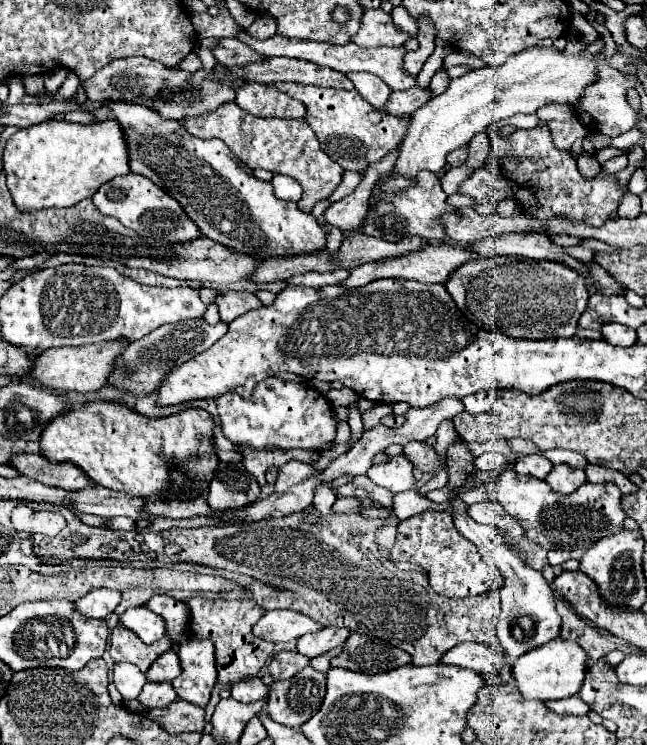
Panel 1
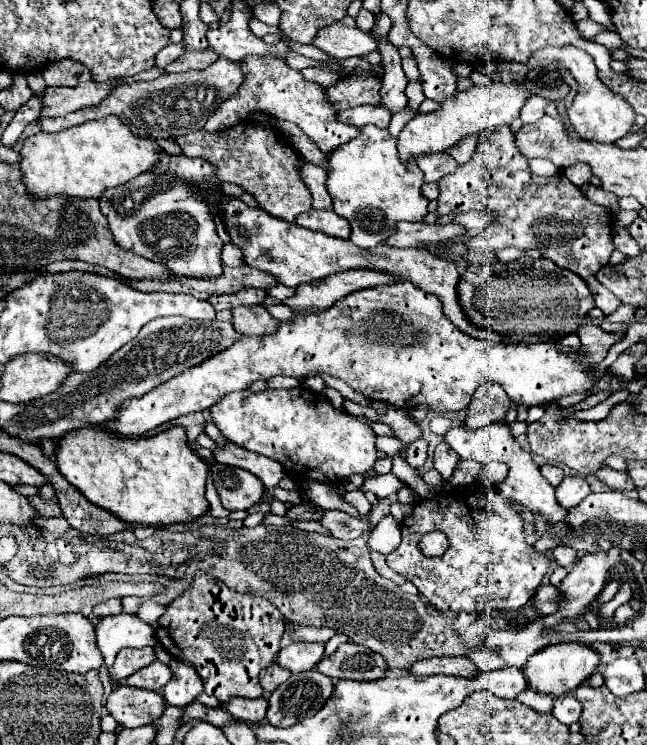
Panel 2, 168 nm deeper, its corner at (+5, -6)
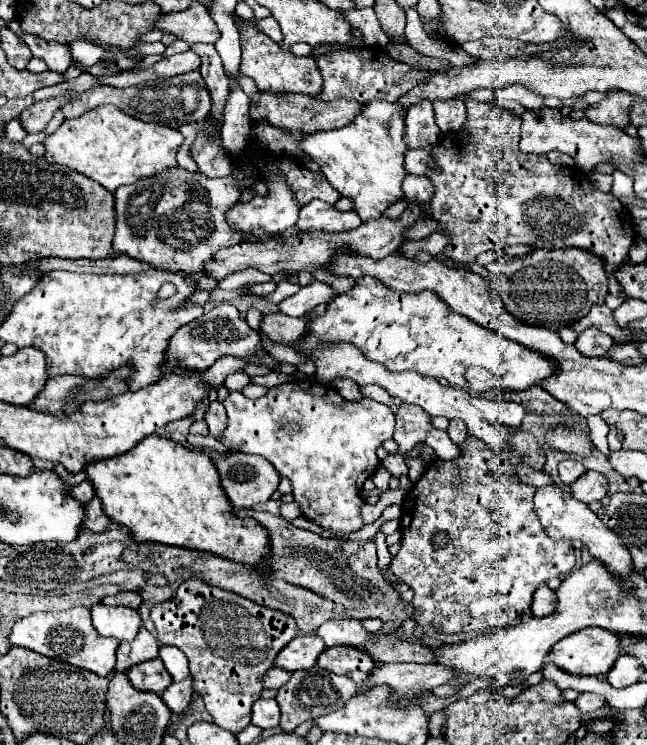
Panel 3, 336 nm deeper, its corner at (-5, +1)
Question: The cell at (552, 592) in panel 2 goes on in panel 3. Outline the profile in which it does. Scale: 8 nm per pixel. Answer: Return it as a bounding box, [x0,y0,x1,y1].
[531,585,557,617]

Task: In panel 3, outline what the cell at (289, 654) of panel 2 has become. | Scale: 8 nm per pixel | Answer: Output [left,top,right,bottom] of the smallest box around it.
[275,635,325,671]

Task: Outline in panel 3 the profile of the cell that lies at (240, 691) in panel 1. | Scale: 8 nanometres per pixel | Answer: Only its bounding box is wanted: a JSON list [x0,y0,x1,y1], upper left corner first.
[253,699,279,729]

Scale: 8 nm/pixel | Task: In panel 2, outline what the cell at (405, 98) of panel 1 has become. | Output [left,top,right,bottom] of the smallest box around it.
[339,104,393,128]

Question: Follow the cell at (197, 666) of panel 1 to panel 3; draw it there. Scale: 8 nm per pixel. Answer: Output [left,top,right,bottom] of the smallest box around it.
[161,677,193,715]

